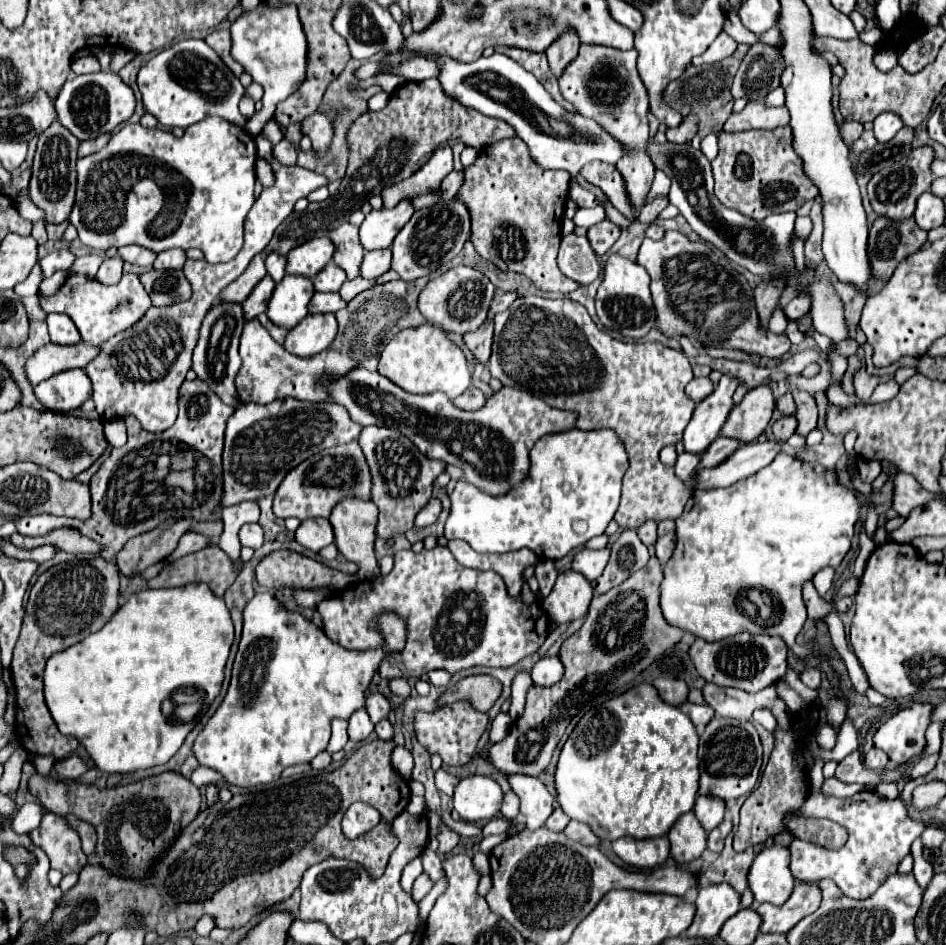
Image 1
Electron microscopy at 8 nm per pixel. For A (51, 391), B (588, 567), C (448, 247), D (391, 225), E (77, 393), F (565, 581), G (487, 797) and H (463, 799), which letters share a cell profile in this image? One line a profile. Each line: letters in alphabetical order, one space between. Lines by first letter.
A E
B
C
D
F
G H

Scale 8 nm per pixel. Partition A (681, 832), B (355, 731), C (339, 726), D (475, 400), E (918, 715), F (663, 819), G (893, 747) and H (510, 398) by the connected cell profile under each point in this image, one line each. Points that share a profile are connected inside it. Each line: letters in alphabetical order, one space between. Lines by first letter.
A
B
C
D
E G
F
H

